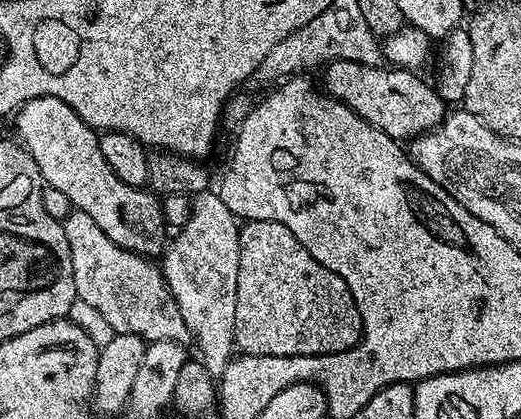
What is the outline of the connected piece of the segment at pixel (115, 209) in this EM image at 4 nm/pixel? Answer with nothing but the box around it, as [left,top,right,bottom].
[16,94,167,256]

